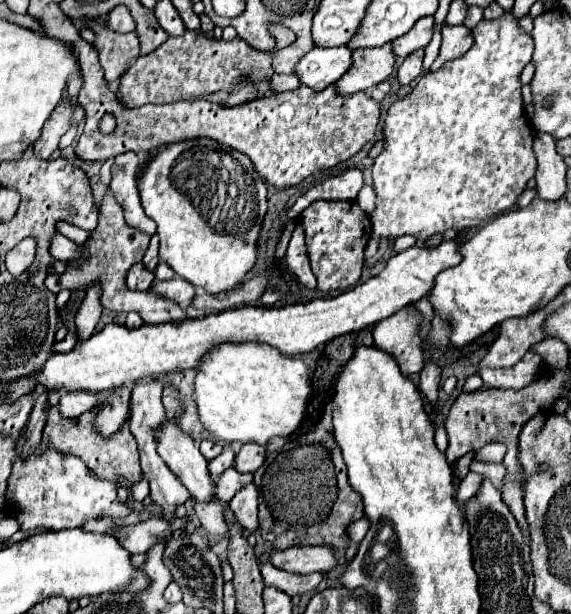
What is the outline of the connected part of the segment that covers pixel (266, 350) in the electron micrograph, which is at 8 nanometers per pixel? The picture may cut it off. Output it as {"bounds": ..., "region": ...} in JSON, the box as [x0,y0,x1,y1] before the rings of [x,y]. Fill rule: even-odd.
{"bounds":[193,343,311,445],"region":[[[221,343],[215,345],[207,357],[195,367],[193,399],[199,409],[201,425],[225,443],[261,443],[267,445],[271,437],[291,435],[303,421],[307,399],[311,395],[311,381],[307,379],[307,365],[297,357],[287,357],[265,343]]]}

